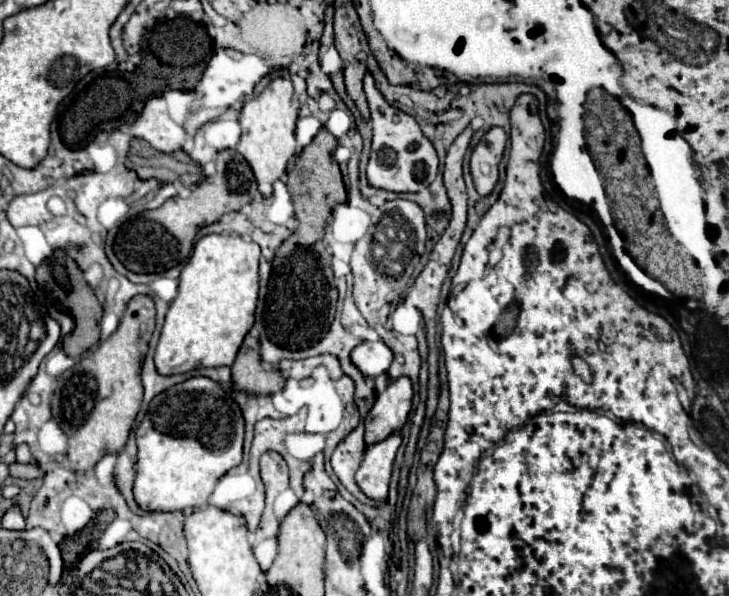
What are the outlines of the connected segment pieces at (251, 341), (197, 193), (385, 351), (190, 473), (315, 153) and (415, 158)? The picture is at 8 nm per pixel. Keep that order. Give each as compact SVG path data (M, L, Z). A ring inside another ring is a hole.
M246 336L244 344L232 364L234 388L256 394L276 394L284 388L286 378L280 370L266 370L260 358L260 342L254 336Z
M222 150L218 154L218 172L212 178L200 182L200 186L194 188L188 198L170 198L160 208L146 210L122 224L114 242L114 252L128 270L164 272L172 266L184 264L190 258L194 236L202 226L218 222L222 214L240 210L244 204L252 200L252 196L258 190L258 184L246 158L236 150Z
M376 340L376 342L362 342L354 348L352 352L354 364L374 380L378 374L384 374L392 362L392 350L386 342Z
M192 376L154 396L148 414L152 420L142 420L140 426L136 428L138 460L136 460L134 498L138 506L150 512L158 510L174 512L208 504L208 498L218 478L242 462L244 416L240 406L232 400L230 394L226 394L226 390L218 382L206 376Z
M322 126L316 138L302 148L302 152L294 160L294 166L288 170L286 186L298 220L318 220L318 216L330 216L332 206L346 200L342 172L338 168L338 162L334 160L336 146L338 146L338 140Z
M366 70L364 74L364 92L370 104L372 124L374 124L374 138L372 138L372 152L370 162L366 168L368 182L374 188L384 188L392 192L420 192L432 184L438 174L438 154L432 142L424 136L414 116L398 110L376 88L372 72Z

